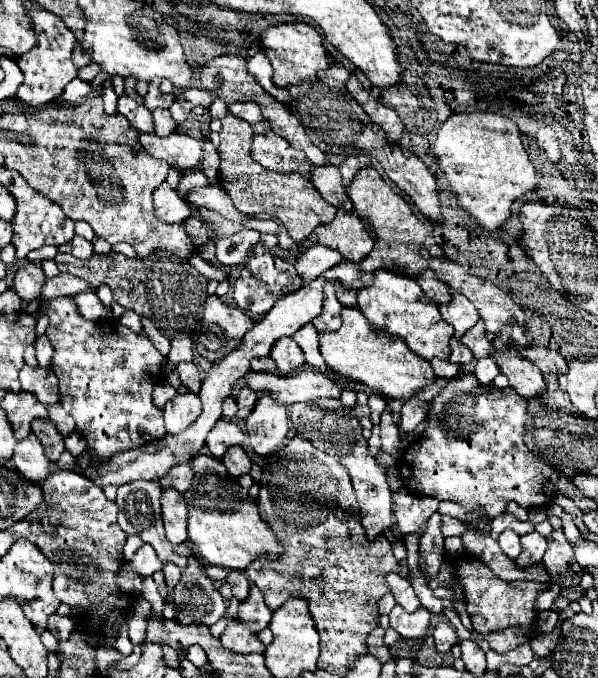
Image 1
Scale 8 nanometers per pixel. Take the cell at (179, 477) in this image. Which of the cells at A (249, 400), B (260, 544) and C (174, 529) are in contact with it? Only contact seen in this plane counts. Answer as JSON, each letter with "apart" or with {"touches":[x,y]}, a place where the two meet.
{"A":"apart","B":{"touches":[192,478]},"C":{"touches":[173,490]}}

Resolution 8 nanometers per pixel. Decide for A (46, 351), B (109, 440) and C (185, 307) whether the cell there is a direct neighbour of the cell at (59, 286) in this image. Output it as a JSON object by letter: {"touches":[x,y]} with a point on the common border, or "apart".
{"A":"apart","B":{"touches":[57,297]},"C":{"touches":[80,277]}}

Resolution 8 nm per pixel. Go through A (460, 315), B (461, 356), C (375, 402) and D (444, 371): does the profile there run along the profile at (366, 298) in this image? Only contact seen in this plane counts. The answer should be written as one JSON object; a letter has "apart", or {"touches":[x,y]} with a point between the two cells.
{"A":{"touches":[446,320]},"B":{"touches":[449,346]},"C":"apart","D":{"touches":[439,358]}}

